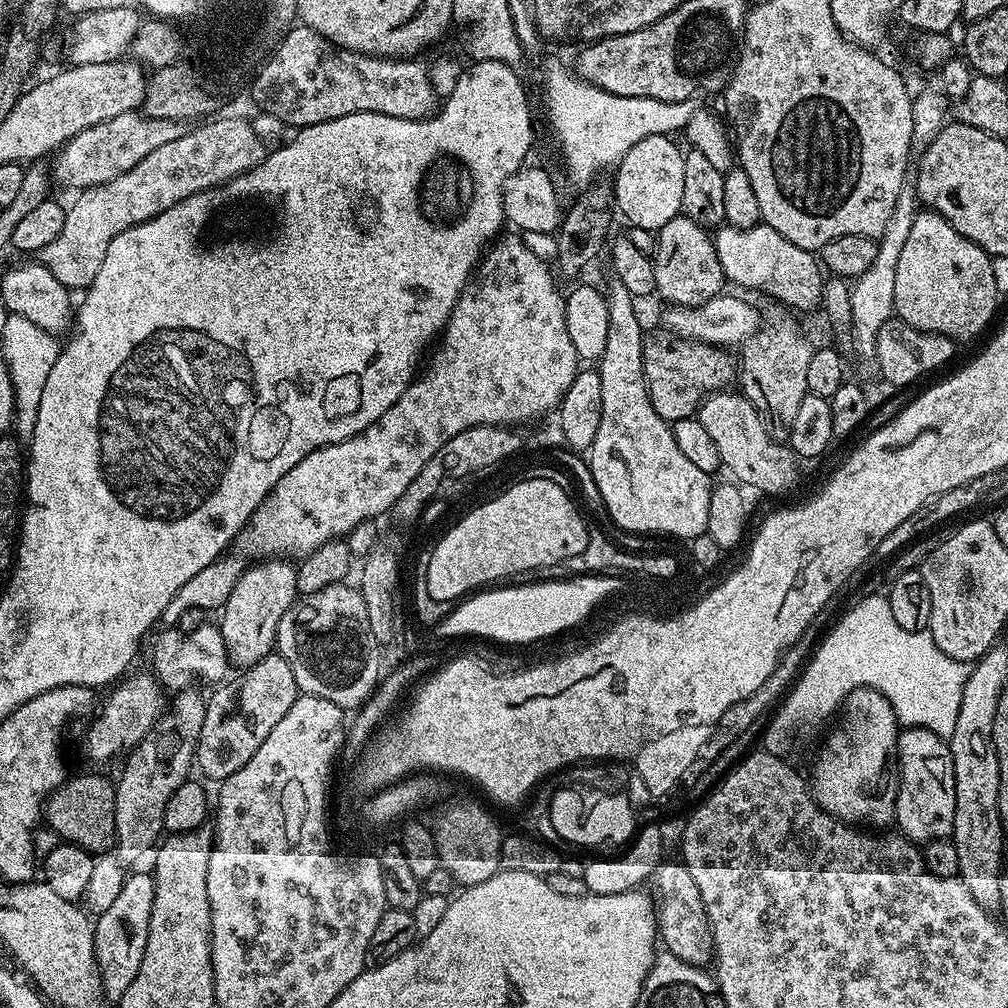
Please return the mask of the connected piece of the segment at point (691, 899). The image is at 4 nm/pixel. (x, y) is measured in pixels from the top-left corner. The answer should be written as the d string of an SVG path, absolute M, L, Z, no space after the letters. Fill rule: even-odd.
M665 859L654 870L651 886L660 891L658 900L658 936L665 949L671 950L696 968L707 969L714 960L712 947L712 931L706 914L706 906L702 902L702 894L698 894L698 886L694 886L694 877L683 864Z

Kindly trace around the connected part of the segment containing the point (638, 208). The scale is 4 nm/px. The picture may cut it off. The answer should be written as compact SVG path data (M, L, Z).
M650 135L642 138L641 142L627 151L615 169L616 180L613 179L612 182L614 204L617 211L624 214L631 227L657 232L668 220L681 213L685 160L681 148L671 140L673 139L669 135Z

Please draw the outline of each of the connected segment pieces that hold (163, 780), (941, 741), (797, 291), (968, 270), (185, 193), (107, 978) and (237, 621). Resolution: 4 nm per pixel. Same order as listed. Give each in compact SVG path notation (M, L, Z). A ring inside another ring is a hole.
M191 686L177 691L173 700L171 697L167 715L152 731L145 734L143 742L136 745L123 761L125 764L120 772L120 780L115 781L114 852L125 865L132 866L135 860L142 859L148 851L149 855L157 847L164 832L166 802L170 802L174 790L178 790L178 786L189 779L191 772L188 771L194 768L196 741L200 738L202 722L206 718L205 693L195 692L196 690Z
M905 727L896 740L895 767L900 767L896 786L895 827L913 842L951 837L954 826L954 758L945 737L925 728Z
M763 222L753 225L752 228L724 226L717 232L720 233L715 234L714 241L725 281L732 282L733 280L740 288L753 288L756 292L765 292L766 295L773 296L774 299L781 300L784 304L793 304L796 308L812 308L815 304L817 307L821 303L822 277L820 278L820 272L822 273L822 268L813 253L794 246L794 242L782 238L778 230L774 230L769 224Z
M920 210L912 220L900 253L894 256L892 306L895 315L912 328L948 336L957 342L976 336L996 312L993 257L967 240L944 216Z
M228 116L225 120L209 119L201 128L185 130L182 138L158 146L158 150L146 154L138 166L118 174L105 184L85 188L80 196L66 208L66 222L62 234L38 253L39 263L45 264L69 290L86 290L98 278L98 269L110 242L135 224L146 222L186 198L204 191L205 188L219 188L225 182L249 172L262 163L266 146L260 136L244 120Z
M151 871L125 875L118 899L95 917L96 964L100 968L105 1001L120 1001L130 982L138 978L138 966L142 966L142 954L146 954L146 938L150 938L150 914L154 910L155 886L156 877Z
M264 558L245 567L230 598L224 603L218 627L228 647L228 658L237 669L243 670L266 658L276 646L278 622L282 614L298 599L296 591L297 565L284 558Z

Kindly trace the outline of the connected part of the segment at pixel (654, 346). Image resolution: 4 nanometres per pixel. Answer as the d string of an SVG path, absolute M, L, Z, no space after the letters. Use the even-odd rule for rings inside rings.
M670 330L649 331L644 337L644 381L648 384L648 393L652 399L654 410L666 421L681 420L693 415L699 409L701 400L705 396L727 389L728 384L733 383L738 368L728 357L729 353L715 344L700 344L696 340L687 340L681 336L675 336Z

